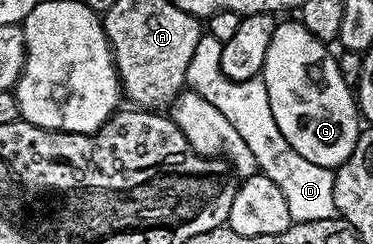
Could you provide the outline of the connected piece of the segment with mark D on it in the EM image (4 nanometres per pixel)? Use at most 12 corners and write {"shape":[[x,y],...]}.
{"shape":[[200,34],[186,86],[241,133],[296,223],[336,218],[332,168],[277,129],[262,78],[221,73]]}

